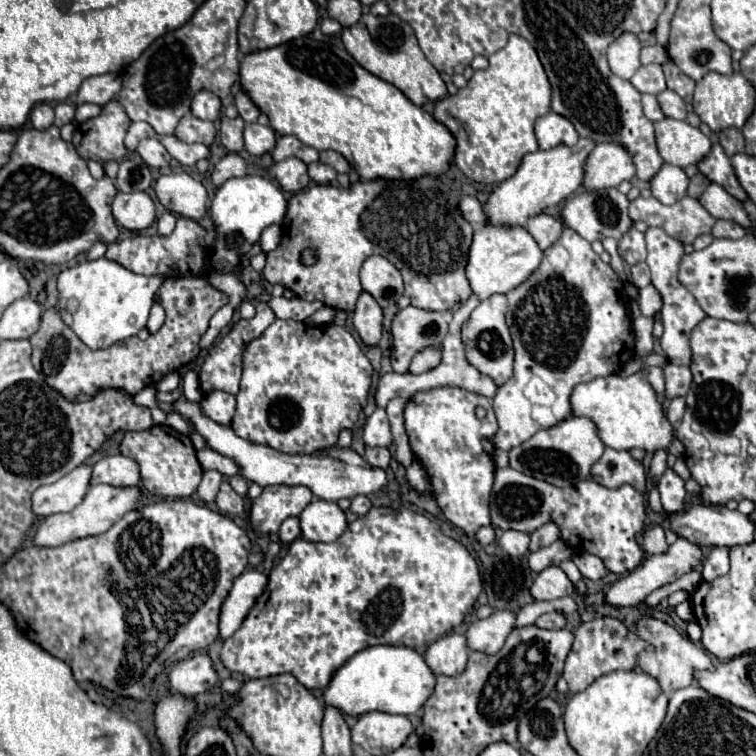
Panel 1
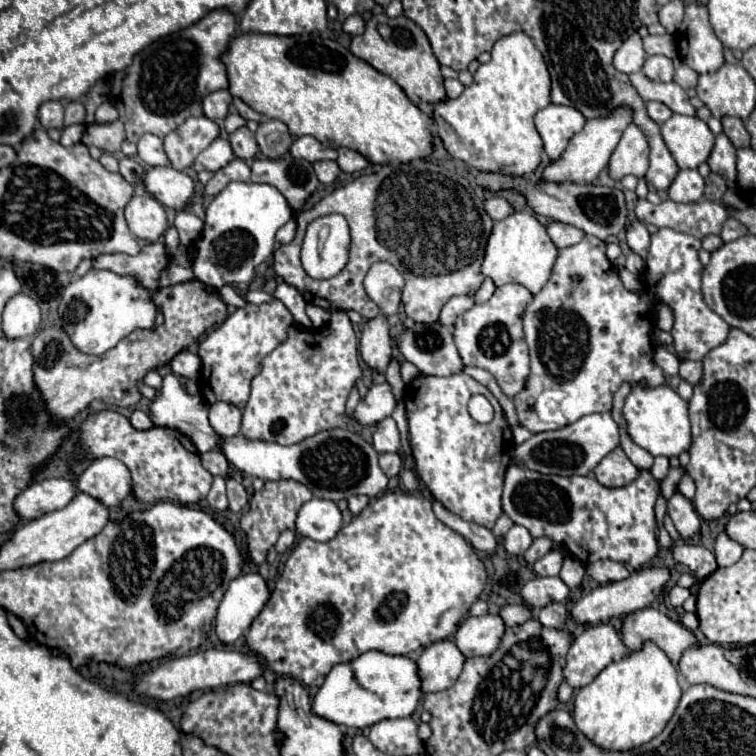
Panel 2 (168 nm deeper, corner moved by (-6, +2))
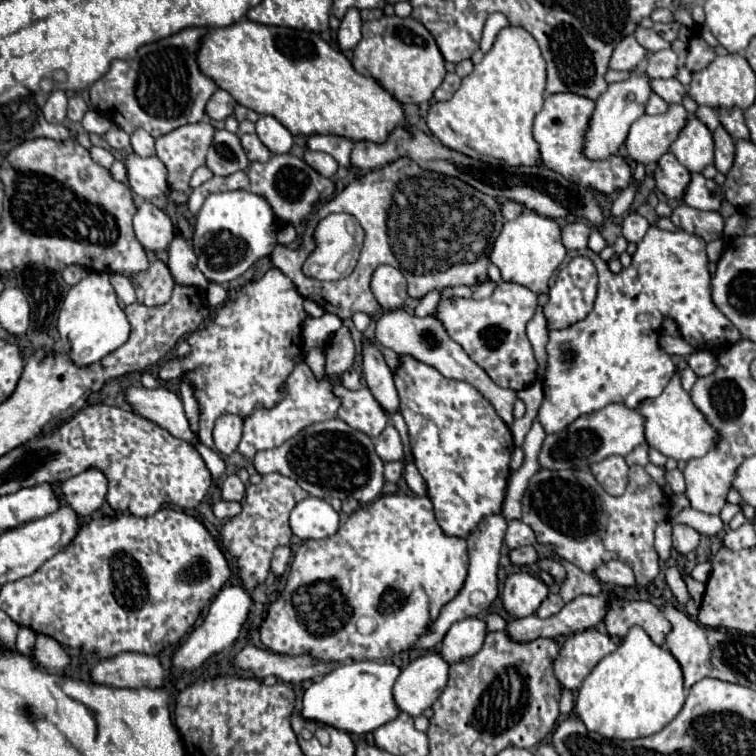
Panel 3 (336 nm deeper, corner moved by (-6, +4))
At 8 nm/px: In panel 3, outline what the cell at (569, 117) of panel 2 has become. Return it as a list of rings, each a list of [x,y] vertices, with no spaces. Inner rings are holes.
[[[555,93],[545,99],[543,109],[535,115],[533,137],[539,143],[541,159],[547,169],[561,173],[565,179],[579,183],[583,187],[593,187],[601,193],[613,193],[625,189],[631,181],[631,167],[623,157],[613,157],[613,161],[603,161],[603,167],[595,167],[593,161],[587,161],[583,151],[583,133],[589,123],[589,117],[595,109],[591,99],[585,99],[575,93]]]

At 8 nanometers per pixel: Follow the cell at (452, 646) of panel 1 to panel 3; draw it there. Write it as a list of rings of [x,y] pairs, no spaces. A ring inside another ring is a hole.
[[[431,649],[421,653],[401,671],[399,679],[395,681],[393,697],[397,707],[411,717],[419,717],[445,689],[447,673],[449,663],[443,661],[439,651]]]

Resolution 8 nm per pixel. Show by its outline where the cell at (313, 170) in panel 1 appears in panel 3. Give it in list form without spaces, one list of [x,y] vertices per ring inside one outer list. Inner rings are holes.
[[[305,151],[305,157],[303,157],[305,161],[307,161],[307,165],[311,165],[319,175],[323,175],[323,177],[333,177],[335,173],[337,173],[337,161],[331,157],[331,155],[327,155],[327,153],[321,153],[321,151]]]

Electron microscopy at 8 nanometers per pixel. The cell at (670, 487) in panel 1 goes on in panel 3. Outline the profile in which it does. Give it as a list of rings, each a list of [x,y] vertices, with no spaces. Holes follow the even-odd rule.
[[[683,523],[673,525],[673,547],[681,555],[687,555],[689,551],[695,551],[695,547],[699,545],[699,537],[701,535],[689,525],[683,525]]]

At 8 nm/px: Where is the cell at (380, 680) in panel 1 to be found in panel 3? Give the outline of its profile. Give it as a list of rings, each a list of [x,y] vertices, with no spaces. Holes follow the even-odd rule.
[[[379,661],[341,663],[305,691],[301,715],[311,721],[333,725],[335,729],[343,729],[347,733],[365,735],[393,721],[401,713],[393,699],[393,685],[399,673],[401,669],[393,663],[379,663]]]

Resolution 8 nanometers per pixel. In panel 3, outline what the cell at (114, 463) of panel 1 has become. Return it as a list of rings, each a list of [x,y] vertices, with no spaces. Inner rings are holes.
[[[87,469],[63,483],[65,501],[81,515],[89,517],[107,497],[107,477],[99,469]]]

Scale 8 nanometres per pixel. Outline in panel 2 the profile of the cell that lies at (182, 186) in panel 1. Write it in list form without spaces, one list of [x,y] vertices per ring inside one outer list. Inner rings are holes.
[[[151,167],[143,175],[143,187],[149,195],[153,195],[161,205],[183,209],[193,197],[193,181],[173,167]]]

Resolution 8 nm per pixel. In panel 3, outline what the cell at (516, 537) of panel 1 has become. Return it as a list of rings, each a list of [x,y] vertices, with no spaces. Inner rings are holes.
[[[517,519],[517,521],[509,521],[507,533],[505,533],[505,543],[509,549],[517,549],[517,547],[525,547],[525,545],[535,545],[537,541],[535,541],[533,529]]]

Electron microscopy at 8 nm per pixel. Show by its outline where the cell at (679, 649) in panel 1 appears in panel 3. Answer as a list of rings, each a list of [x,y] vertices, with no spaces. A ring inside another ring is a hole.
[[[629,599],[609,601],[609,613],[605,617],[605,625],[607,633],[619,639],[623,639],[633,625],[641,625],[653,639],[653,643],[661,647],[665,645],[667,633],[671,631],[671,623],[651,601],[629,601]]]

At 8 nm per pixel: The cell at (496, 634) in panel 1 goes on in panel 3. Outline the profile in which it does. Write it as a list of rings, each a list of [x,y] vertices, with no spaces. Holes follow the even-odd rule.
[[[479,617],[461,619],[443,637],[439,653],[447,663],[465,661],[483,647],[485,635],[487,635],[487,623],[483,619]]]

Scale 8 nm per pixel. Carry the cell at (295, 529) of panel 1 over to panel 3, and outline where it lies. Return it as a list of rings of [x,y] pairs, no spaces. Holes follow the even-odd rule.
[[[281,545],[279,549],[275,549],[273,553],[273,563],[271,563],[271,571],[275,575],[283,575],[287,563],[289,563],[289,557],[291,557],[291,549],[287,545]]]

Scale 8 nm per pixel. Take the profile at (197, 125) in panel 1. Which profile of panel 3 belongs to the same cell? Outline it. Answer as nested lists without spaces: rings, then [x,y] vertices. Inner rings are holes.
[[[199,121],[199,123],[191,123],[191,125],[183,125],[163,137],[159,137],[155,141],[155,149],[157,149],[157,157],[165,163],[167,171],[169,171],[169,201],[171,203],[185,203],[187,197],[191,195],[191,187],[189,187],[189,179],[193,175],[193,171],[201,165],[205,165],[205,155],[209,145],[213,143],[213,125],[209,121]]]

